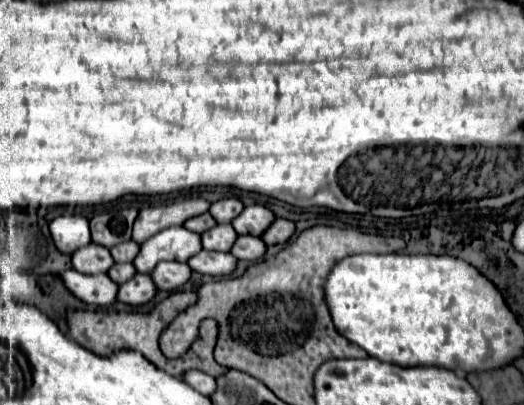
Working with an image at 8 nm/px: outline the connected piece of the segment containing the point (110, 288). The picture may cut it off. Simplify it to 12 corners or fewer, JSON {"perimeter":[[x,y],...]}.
{"perimeter":[[63,273],[67,289],[87,305],[109,307],[119,285],[105,273]]}

